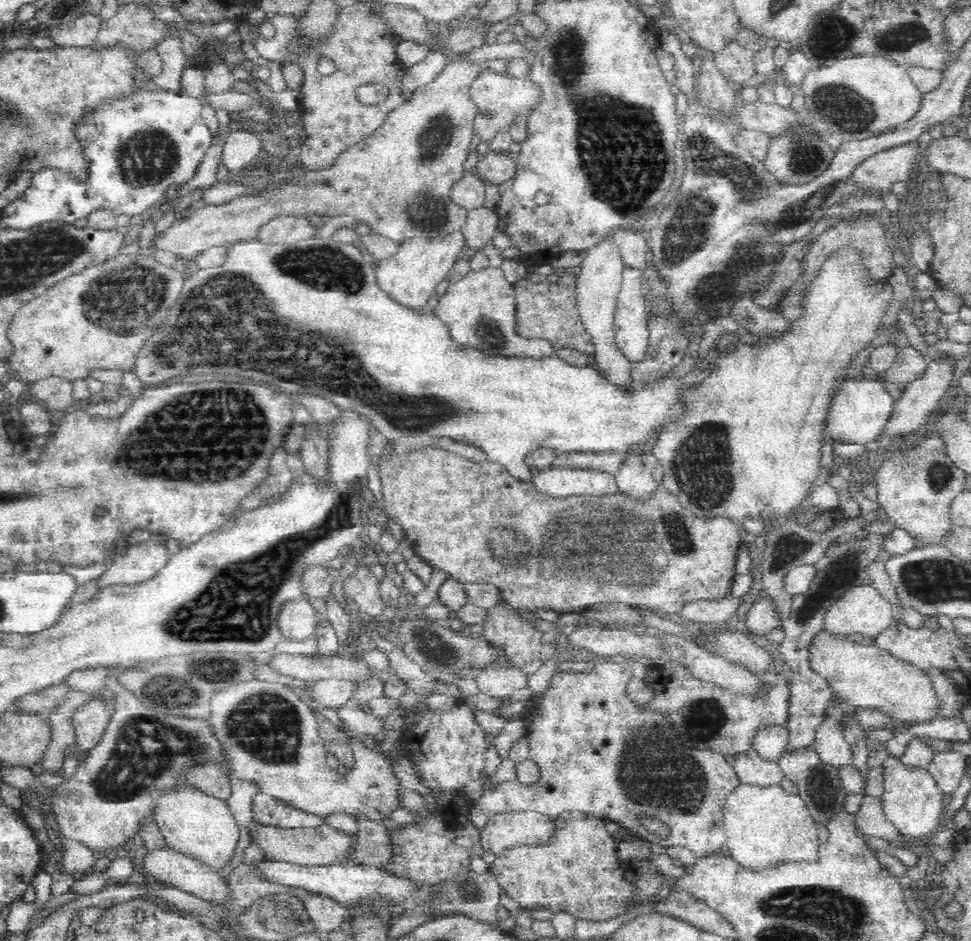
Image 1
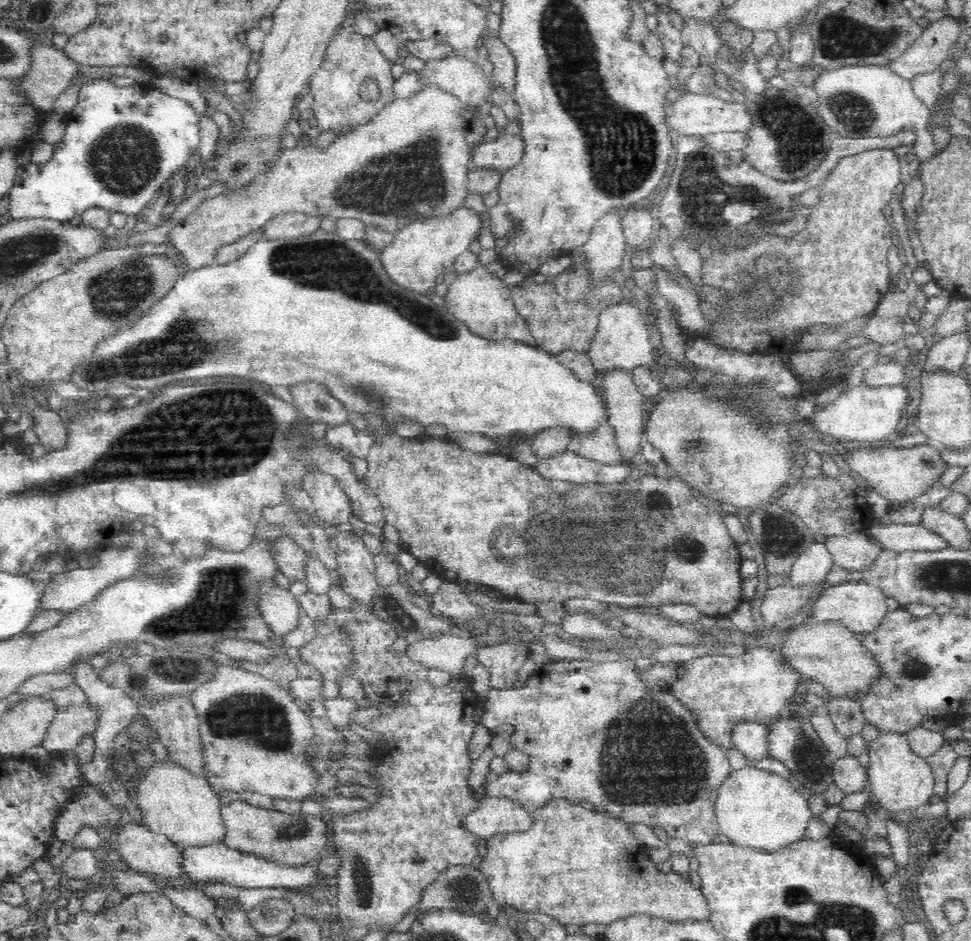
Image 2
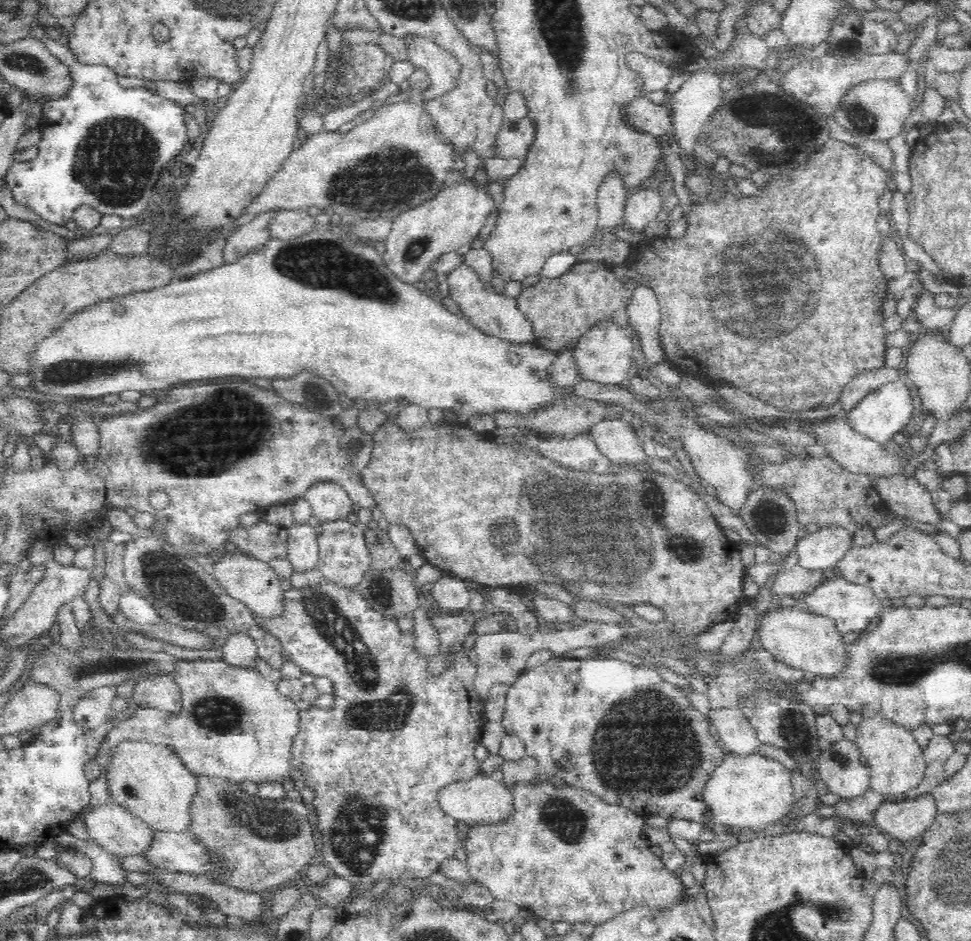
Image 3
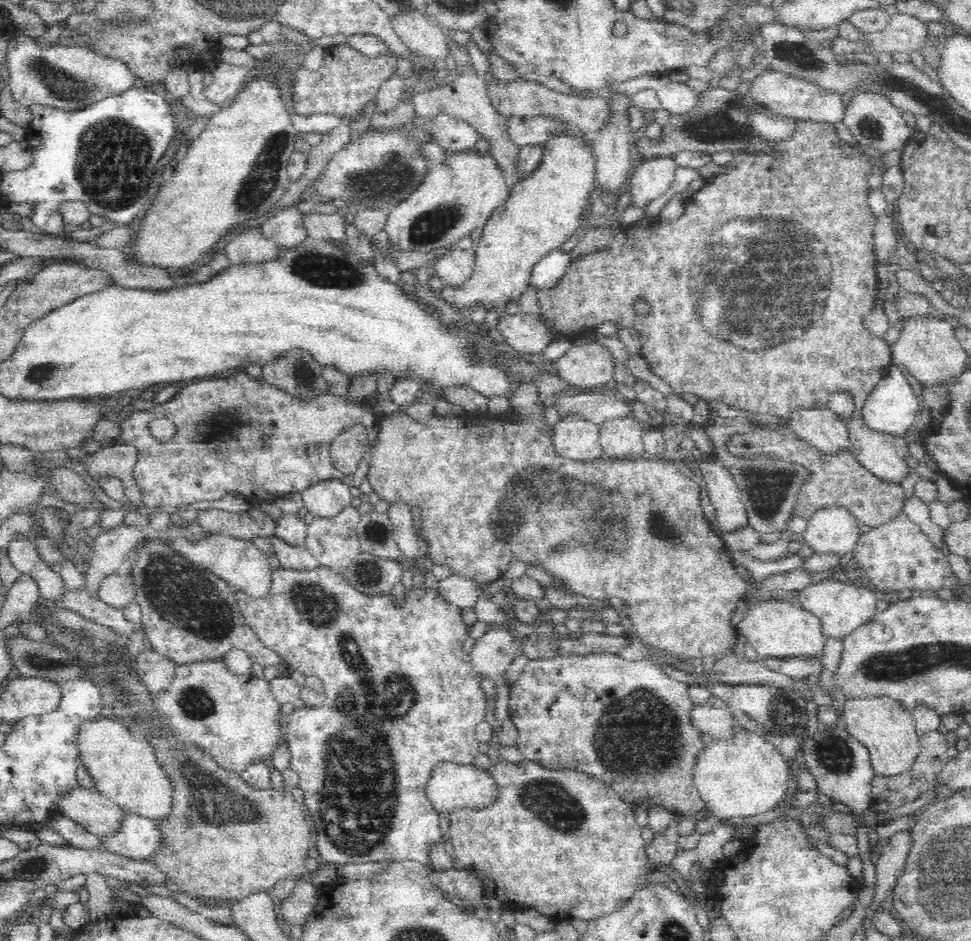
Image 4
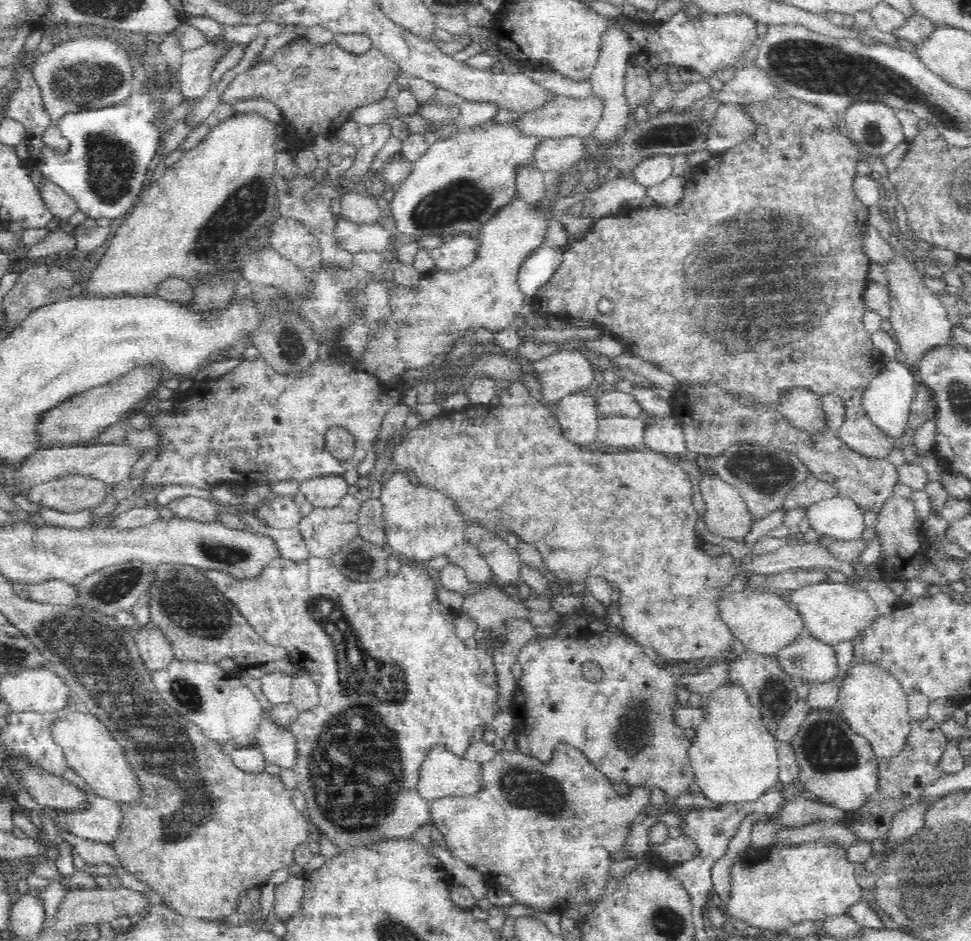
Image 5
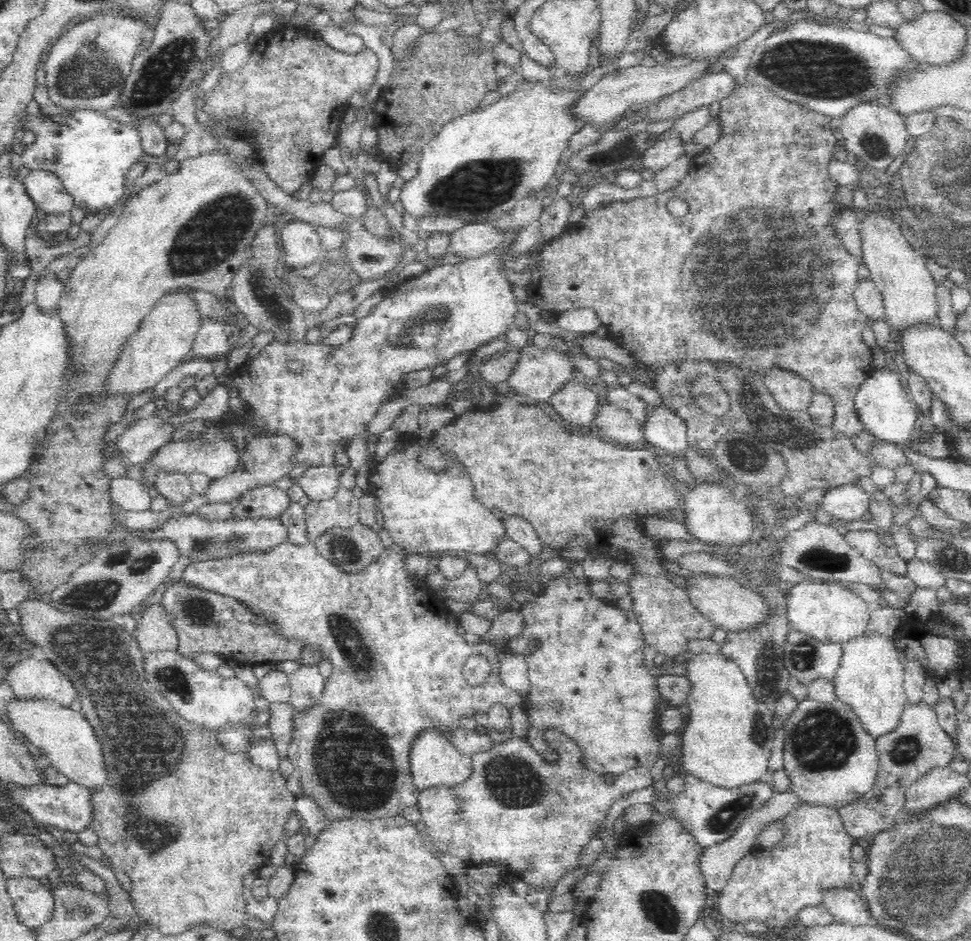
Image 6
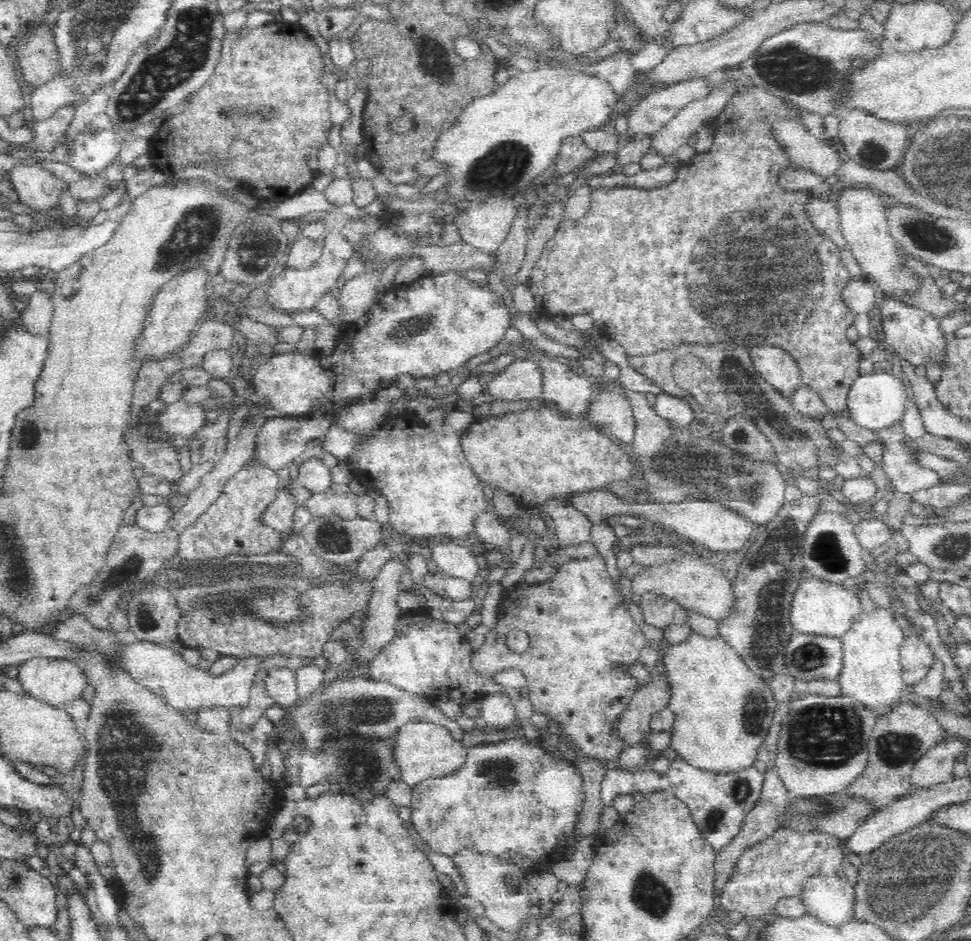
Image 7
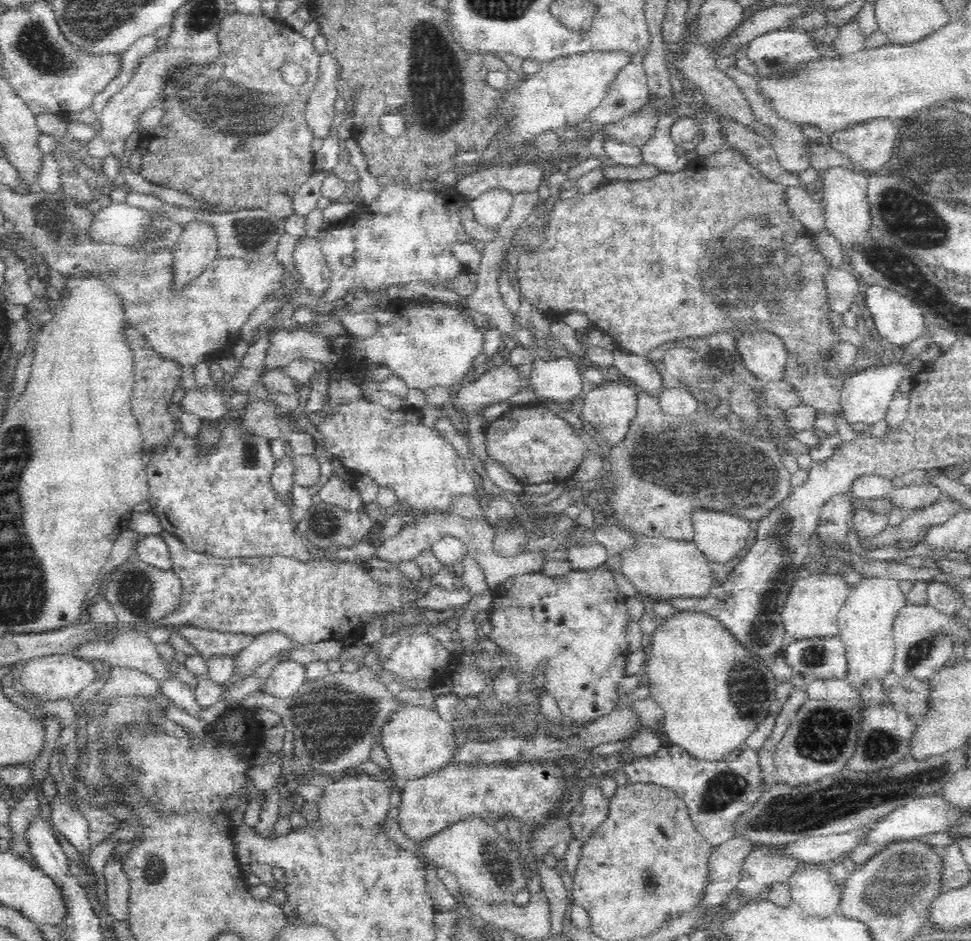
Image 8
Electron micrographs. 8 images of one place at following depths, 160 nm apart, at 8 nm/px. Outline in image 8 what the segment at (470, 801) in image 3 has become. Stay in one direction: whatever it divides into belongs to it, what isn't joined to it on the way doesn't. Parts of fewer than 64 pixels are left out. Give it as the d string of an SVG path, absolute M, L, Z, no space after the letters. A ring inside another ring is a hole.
M400 704L390 713L381 728L381 743L387 754L389 766L401 784L422 778L444 768L457 751L452 723L444 720L435 709L414 704Z

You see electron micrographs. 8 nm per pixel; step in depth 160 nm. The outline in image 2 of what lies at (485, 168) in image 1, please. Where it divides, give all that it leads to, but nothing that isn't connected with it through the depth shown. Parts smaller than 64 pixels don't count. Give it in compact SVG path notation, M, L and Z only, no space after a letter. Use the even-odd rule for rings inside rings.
M506 133L496 140L478 146L472 154L476 167L494 167L502 174L522 161L525 152L524 137L521 134Z

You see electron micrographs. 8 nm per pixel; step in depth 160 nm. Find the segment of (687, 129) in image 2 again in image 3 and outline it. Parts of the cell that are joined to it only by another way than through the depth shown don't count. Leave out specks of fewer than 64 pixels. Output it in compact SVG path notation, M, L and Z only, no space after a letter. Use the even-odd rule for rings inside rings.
M646 96L632 99L623 106L623 122L635 132L654 137L675 134L668 105L654 104Z

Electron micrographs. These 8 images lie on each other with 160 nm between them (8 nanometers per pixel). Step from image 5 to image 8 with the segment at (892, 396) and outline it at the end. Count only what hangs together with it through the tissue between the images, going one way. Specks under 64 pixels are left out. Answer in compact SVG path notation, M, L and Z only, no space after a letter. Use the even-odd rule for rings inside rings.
M900 359L888 363L886 366L868 367L863 371L853 371L849 377L843 380L840 391L840 403L842 415L849 424L864 422L864 424L876 424L884 420L892 395L897 391L902 378L911 377L910 362L908 364Z

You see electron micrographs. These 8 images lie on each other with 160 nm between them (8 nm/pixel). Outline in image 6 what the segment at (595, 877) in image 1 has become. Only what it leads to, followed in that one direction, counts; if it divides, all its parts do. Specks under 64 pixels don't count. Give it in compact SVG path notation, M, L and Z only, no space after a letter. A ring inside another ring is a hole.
M564 736L560 742L562 742L562 752L564 754L562 754L562 760L556 761L542 758L526 737L512 737L506 741L500 741L500 744L494 743L487 749L482 749L480 752L475 752L470 756L472 759L472 769L470 777L467 777L466 780L449 787L434 785L419 791L416 805L421 814L421 820L424 821L425 832L427 832L429 839L432 840L432 844L436 846L437 854L452 854L452 856L458 856L460 860L465 860L469 865L476 867L492 862L500 866L504 871L512 870L520 872L522 881L532 885L534 888L540 888L540 890L550 888L553 891L564 874L580 868L580 854L584 853L588 842L595 836L596 823L600 819L605 818L609 804L620 795L650 786L653 783L653 778L652 772L650 772L651 768L647 768L646 765L635 765L634 768L628 768L626 772L618 775L613 783L604 782L602 774L582 768L582 764L580 764L580 750L574 746L574 741L569 736Z

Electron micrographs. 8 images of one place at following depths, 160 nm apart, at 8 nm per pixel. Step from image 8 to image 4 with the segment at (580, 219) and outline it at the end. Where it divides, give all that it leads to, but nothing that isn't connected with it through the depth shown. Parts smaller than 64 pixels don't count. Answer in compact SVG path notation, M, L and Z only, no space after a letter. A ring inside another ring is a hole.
M810 119L797 120L794 134L778 146L776 156L762 154L760 151L738 152L730 162L728 172L722 172L706 180L704 186L686 200L682 216L675 219L661 216L645 217L638 222L623 225L622 229L611 236L604 249L596 249L594 252L573 258L556 286L538 291L541 320L549 320L548 328L557 330L558 334L563 336L572 331L595 332L597 326L606 320L614 322L619 329L635 330L641 342L641 356L646 359L654 374L671 386L674 393L692 393L709 403L716 400L746 412L782 416L788 421L790 411L796 407L824 407L832 393L847 392L853 396L855 402L853 417L847 425L849 448L853 455L868 471L874 472L882 479L898 481L901 484L910 469L906 462L906 457L909 455L906 440L904 437L868 427L862 415L862 406L868 395L878 381L887 374L891 365L891 347L883 338L872 336L862 324L862 319L869 313L876 300L874 296L878 292L876 276L878 260L873 251L872 232L877 218L867 203L868 176L874 171L865 154L854 150L853 146L840 139L832 124ZM641 301L644 301L649 308L645 315L640 315L634 307Z

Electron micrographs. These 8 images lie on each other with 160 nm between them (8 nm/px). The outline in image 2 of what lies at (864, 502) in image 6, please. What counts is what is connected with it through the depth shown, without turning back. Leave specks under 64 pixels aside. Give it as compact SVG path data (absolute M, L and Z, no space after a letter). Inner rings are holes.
M822 542L808 545L808 550L798 556L792 566L788 581L794 585L819 584L833 570L833 555Z

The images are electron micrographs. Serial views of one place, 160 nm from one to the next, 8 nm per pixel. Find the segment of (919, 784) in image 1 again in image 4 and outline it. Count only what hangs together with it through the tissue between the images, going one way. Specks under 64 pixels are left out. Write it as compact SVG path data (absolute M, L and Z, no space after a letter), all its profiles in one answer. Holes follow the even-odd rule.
M888 695L875 697L848 697L844 702L841 722L850 735L861 740L869 750L875 774L896 776L906 772L918 756L919 734L915 729L913 713L898 699Z

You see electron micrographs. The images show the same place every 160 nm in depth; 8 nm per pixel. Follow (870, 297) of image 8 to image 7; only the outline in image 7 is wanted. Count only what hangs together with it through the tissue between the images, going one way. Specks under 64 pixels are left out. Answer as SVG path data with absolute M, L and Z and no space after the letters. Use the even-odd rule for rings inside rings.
M886 296L878 300L876 306L880 309L884 340L894 348L900 362L908 368L920 364L925 366L928 359L936 359L941 364L948 338L942 334L938 320L921 308Z

